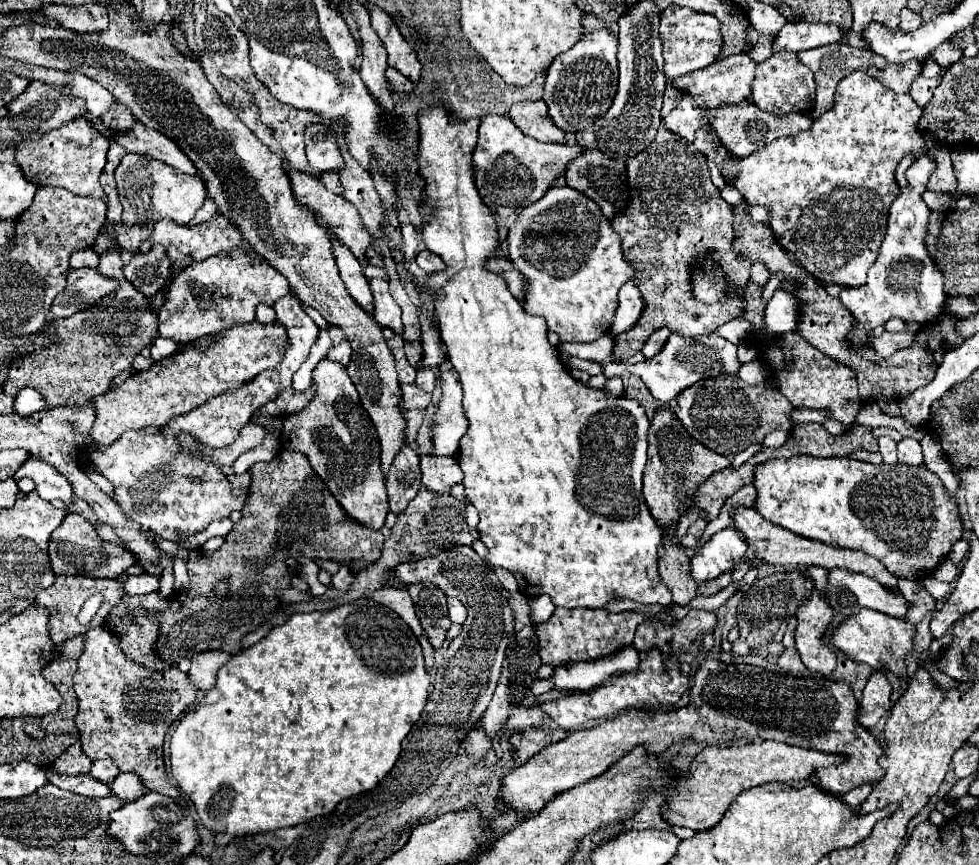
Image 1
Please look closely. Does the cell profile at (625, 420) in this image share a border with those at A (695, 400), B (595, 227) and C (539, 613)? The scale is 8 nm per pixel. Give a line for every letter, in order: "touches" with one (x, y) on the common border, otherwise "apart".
A: apart
B: touches (534, 315)
C: touches (545, 595)

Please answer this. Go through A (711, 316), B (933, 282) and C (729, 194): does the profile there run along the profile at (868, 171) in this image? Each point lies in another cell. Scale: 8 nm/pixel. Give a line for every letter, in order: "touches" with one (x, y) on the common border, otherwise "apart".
A: touches (700, 151)
B: touches (879, 246)
C: touches (738, 190)

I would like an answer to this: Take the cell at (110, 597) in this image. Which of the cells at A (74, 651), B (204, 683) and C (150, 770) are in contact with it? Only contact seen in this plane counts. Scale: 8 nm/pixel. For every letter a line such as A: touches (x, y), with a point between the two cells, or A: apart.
A: touches (67, 640)
B: apart
C: touches (94, 628)

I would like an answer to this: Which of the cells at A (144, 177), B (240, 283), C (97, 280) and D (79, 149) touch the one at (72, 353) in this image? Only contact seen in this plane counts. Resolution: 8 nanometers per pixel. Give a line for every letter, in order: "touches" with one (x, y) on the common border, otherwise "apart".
A: touches (118, 200)
B: touches (157, 324)
C: touches (100, 299)
D: touches (102, 171)

